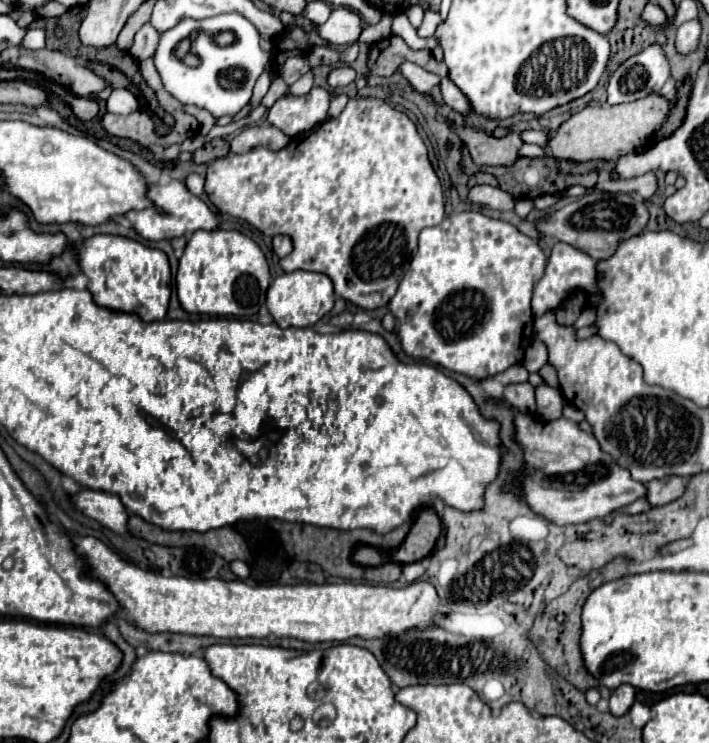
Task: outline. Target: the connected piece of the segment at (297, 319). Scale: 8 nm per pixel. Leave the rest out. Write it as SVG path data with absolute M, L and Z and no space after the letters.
M294 270L294 272L282 274L270 284L268 296L266 296L266 306L268 306L268 312L272 314L274 322L280 328L314 326L334 306L332 280L326 274L306 272L306 270Z

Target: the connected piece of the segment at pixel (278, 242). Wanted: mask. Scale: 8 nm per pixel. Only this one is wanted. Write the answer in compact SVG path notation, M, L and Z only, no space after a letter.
M276 236L276 238L274 238L274 252L276 252L280 258L288 256L288 254L292 252L292 240L290 240L290 236Z

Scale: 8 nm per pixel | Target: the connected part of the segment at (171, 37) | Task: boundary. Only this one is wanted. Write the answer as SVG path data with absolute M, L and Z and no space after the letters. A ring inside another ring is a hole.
M220 14L204 20L182 20L172 30L160 36L154 56L164 88L182 104L194 104L208 110L212 116L236 116L252 98L256 80L270 68L270 52L260 48L260 34L256 26L240 14ZM232 32L234 42L220 46L216 36ZM190 38L190 50L178 54L176 46Z

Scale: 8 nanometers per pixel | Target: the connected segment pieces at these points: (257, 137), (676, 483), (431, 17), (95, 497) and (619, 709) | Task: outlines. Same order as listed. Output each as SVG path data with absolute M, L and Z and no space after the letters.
M272 124L248 126L230 142L230 152L244 154L244 152L256 150L260 146L268 148L268 150L282 150L288 144L288 140L290 138Z
M666 476L664 480L652 480L646 484L648 488L648 500L654 506L668 504L676 498L680 498L686 490L686 480L682 476Z
M426 12L422 24L420 24L420 28L416 32L418 32L420 38L430 38L436 32L438 24L440 24L440 14L438 12Z
M80 490L74 496L74 506L116 534L128 532L130 514L122 506L120 498L114 494L106 494L98 490Z
M622 684L620 688L616 688L610 696L610 714L624 716L634 704L634 696L636 696L636 690L630 684Z

